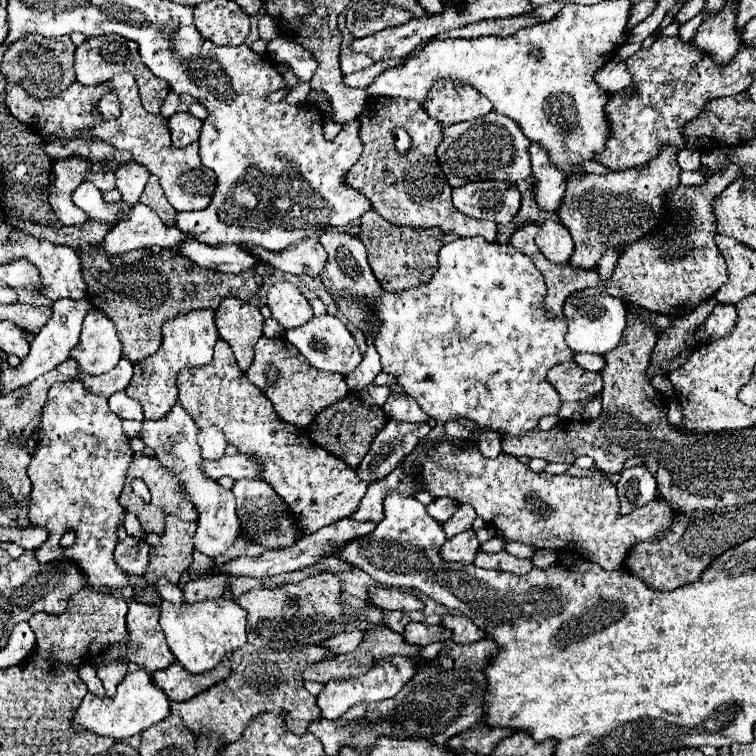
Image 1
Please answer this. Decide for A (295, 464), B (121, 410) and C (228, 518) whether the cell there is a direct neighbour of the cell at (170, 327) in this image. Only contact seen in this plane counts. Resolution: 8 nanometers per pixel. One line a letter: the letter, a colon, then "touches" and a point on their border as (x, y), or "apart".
A: touches (194, 366)
B: touches (137, 400)
C: touches (162, 416)

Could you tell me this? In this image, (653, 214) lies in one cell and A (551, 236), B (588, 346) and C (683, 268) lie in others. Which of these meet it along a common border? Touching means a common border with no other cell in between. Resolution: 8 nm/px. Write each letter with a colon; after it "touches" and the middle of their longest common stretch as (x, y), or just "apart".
A: touches (570, 235)
B: touches (604, 253)
C: touches (661, 227)

